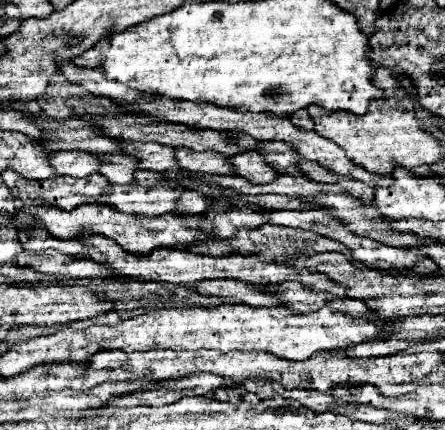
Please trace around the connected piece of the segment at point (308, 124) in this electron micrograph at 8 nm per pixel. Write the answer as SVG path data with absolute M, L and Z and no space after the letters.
M300 109L300 111L292 113L292 115L290 115L290 119L292 119L292 123L296 123L296 127L298 127L298 129L304 129L304 131L314 129L314 125L312 125L312 117L308 115L308 111L306 111L306 109Z

